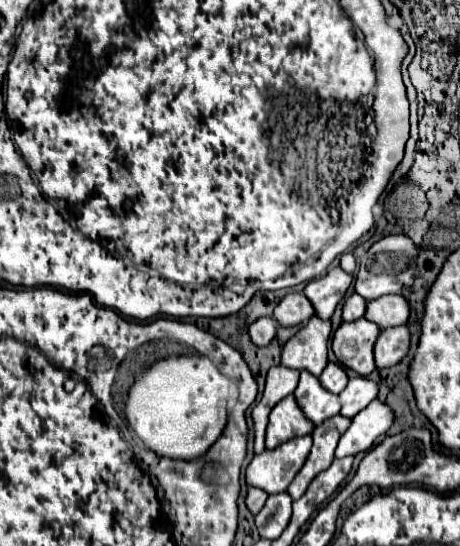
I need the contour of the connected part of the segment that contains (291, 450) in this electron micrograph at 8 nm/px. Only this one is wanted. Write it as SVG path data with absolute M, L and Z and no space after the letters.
M311 435L295 437L275 449L265 449L255 455L247 467L247 483L267 491L269 495L285 491L303 467L311 443Z

